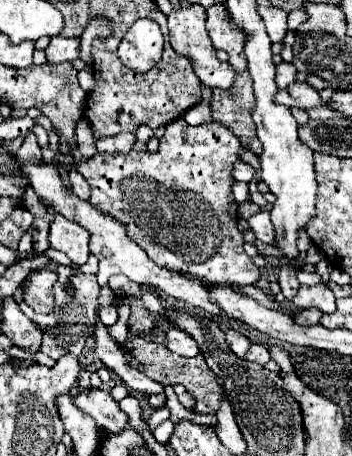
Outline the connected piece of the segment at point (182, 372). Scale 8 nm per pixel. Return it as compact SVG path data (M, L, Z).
M129 335L125 343L121 343L121 351L127 359L127 363L135 369L139 369L141 373L145 373L147 377L163 383L163 385L175 385L181 383L183 387L187 387L187 393L195 399L195 413L199 415L215 415L217 409L221 407L223 401L223 393L221 393L221 385L217 383L217 377L213 371L207 369L205 359L201 355L197 357L181 357L177 353L171 353L169 349L165 349L165 345L159 345L155 341L147 341L141 335Z

